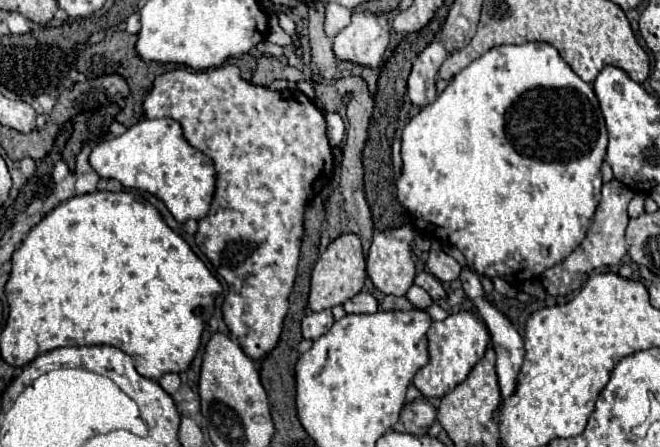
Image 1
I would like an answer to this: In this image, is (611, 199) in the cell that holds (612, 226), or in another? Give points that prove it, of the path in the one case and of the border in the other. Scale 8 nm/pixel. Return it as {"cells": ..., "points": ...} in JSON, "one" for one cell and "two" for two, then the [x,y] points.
{"cells":"one","points":[[614,212]]}

